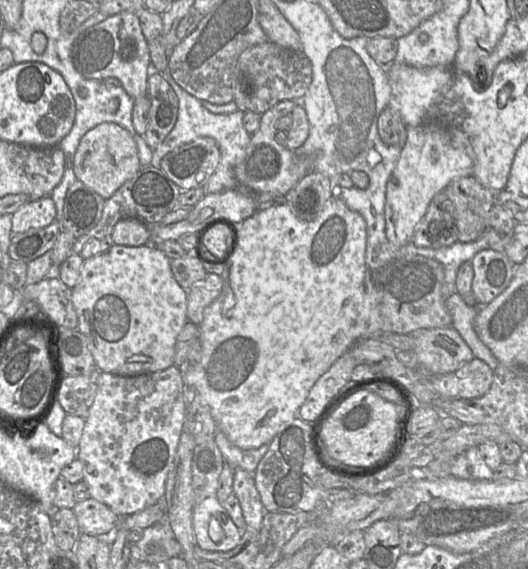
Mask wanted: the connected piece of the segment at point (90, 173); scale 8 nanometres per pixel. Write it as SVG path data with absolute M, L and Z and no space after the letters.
M104 122L89 130L81 138L73 161L77 180L106 200L141 168L134 138L125 128L113 122Z

